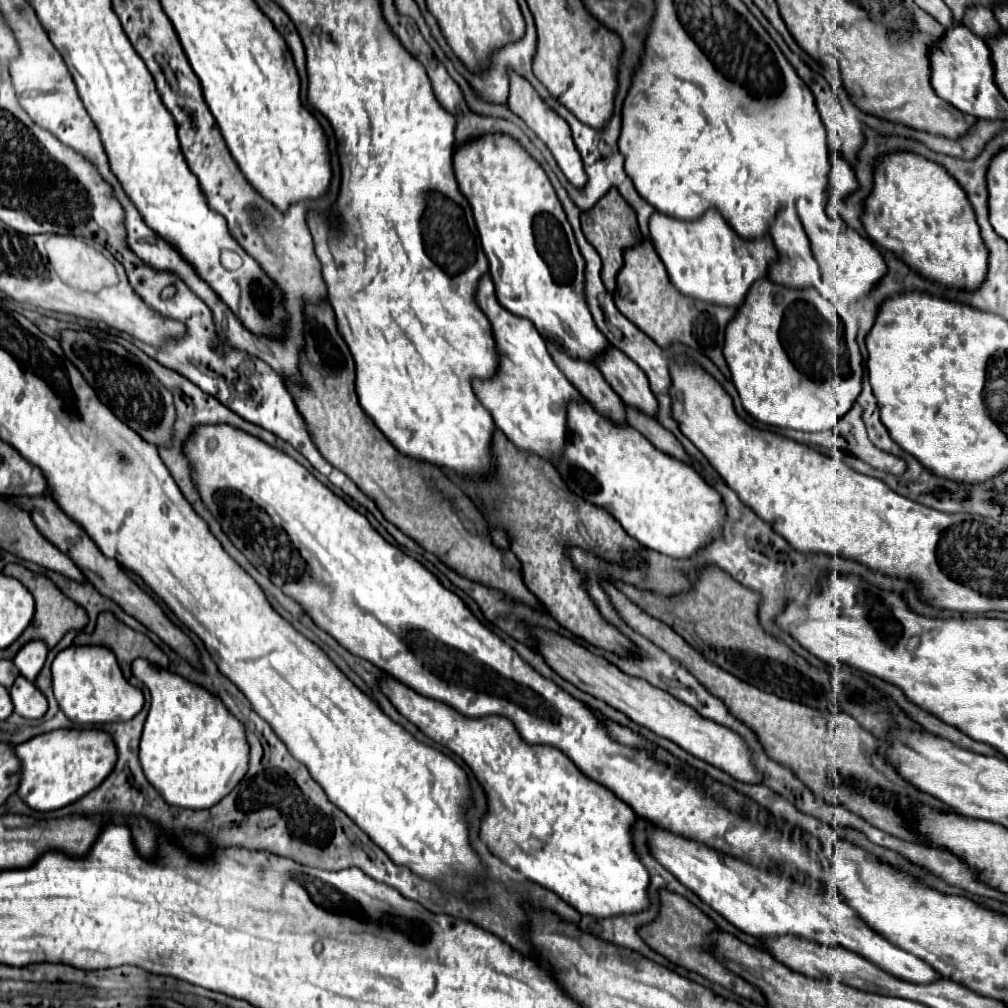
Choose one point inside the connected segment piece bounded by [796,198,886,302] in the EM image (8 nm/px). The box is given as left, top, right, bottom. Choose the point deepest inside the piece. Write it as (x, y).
(848, 261)

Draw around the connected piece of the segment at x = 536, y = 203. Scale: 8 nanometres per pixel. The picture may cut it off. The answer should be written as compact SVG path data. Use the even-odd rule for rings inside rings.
M484 134L478 140L462 144L454 152L454 170L462 194L468 198L484 254L490 262L490 276L496 286L498 302L512 314L532 320L538 332L558 344L574 358L594 360L598 352L608 348L608 340L596 328L584 300L584 258L578 250L574 232L566 220L562 204L542 170L542 166L508 134Z

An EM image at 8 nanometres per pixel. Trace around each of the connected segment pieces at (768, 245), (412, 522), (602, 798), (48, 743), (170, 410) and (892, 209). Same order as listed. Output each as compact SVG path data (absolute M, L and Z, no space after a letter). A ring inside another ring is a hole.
M710 208L704 216L692 222L654 212L648 224L654 248L662 258L672 284L682 294L696 296L698 300L708 300L712 304L738 308L744 302L750 282L764 278L770 262L778 256L770 236L756 240L740 238L732 232L732 228L728 228L728 222L720 216L720 212L716 212L716 208Z
M326 300L316 304L304 302L302 316L304 348L298 354L302 382L294 382L292 378L284 378L284 382L318 452L368 494L388 522L414 538L424 550L436 554L452 570L470 580L504 590L514 600L542 608L522 582L520 562L510 550L492 542L488 524L472 500L438 466L398 452L362 410L354 390L354 360L336 328L330 304Z
M392 676L380 678L380 690L388 694L388 700L404 718L416 724L428 738L458 754L474 772L488 800L488 812L480 822L480 838L494 856L518 870L524 878L552 890L582 914L604 918L640 912L648 906L648 872L634 854L630 840L636 814L614 792L582 774L564 752L552 746L532 746L524 742L516 726L504 716L468 718L440 700L424 698Z
M96 728L52 730L18 744L16 754L22 760L18 794L30 808L42 812L72 804L92 788L100 786L100 782L112 772L118 756L112 736Z
M64 330L60 338L60 346L72 364L76 364L86 378L86 382L96 390L98 398L134 432L138 432L144 440L154 446L170 446L172 424L176 418L176 410L172 404L172 394L152 376L152 372L140 364L136 356L124 350L120 344L110 340L100 340L88 332Z
M888 152L880 154L874 164L874 186L864 202L864 212L860 216L866 234L882 248L894 252L918 274L936 280L952 288L976 288L984 280L988 252L984 248L980 228L972 204L966 192L956 184L956 180L940 166L914 152Z

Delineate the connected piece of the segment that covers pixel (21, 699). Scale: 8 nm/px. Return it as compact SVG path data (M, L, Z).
M18 676L10 688L10 696L14 702L14 712L24 718L42 718L48 710L46 696L36 688L34 682Z

